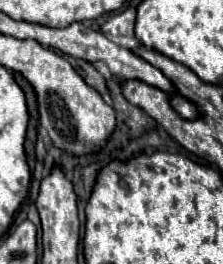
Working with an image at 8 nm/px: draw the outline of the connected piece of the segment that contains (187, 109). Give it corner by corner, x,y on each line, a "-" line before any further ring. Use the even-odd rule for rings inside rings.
174,94
174,96
172,96
172,106
174,106
174,110
176,110
182,118
192,120
192,118
196,118
196,116
198,116
196,106
194,106
194,104
190,104
186,98
182,98
182,96
178,96
178,94

